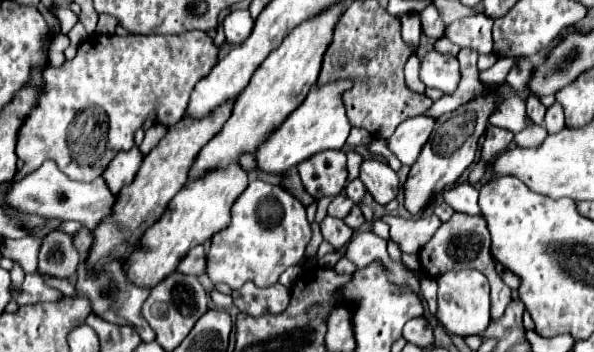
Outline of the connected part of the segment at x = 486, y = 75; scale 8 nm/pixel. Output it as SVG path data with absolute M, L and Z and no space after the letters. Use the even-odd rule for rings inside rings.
M497 59L497 63L491 69L481 71L481 81L485 85L489 85L489 83L501 83L501 81L505 81L505 77L511 71L513 65L515 65L515 59Z

